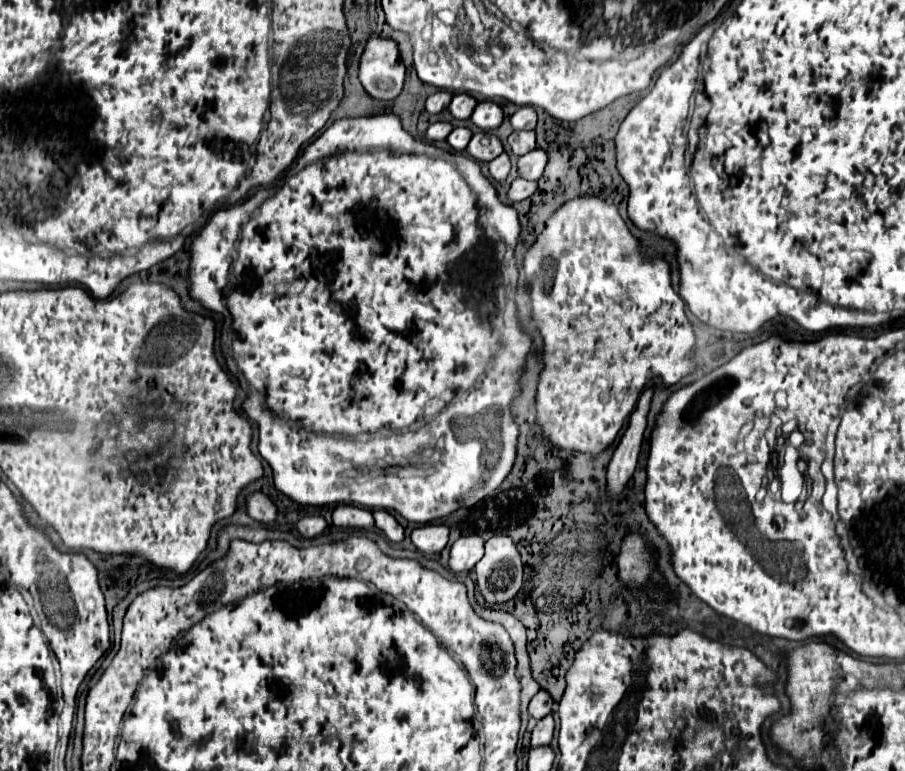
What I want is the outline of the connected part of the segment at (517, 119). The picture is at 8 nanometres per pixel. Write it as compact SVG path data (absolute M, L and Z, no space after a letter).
M530 106L518 108L518 110L512 114L510 122L512 122L512 128L514 128L514 130L534 130L534 126L536 126L536 112L534 112L534 108L530 108Z

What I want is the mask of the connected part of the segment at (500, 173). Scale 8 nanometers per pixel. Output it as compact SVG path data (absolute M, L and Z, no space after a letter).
M500 154L498 158L494 158L490 164L488 164L488 170L490 170L490 176L496 180L496 182L504 182L508 172L510 172L510 160L508 160L508 154Z

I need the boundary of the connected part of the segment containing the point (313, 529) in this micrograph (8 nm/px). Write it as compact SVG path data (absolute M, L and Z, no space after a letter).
M308 516L308 518L298 520L296 528L304 538L314 538L326 530L326 520L322 516Z

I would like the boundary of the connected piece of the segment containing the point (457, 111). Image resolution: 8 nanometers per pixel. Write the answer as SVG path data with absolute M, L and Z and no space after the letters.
M454 94L448 110L456 120L468 120L474 106L478 104L478 100L474 96L466 96L466 94Z

